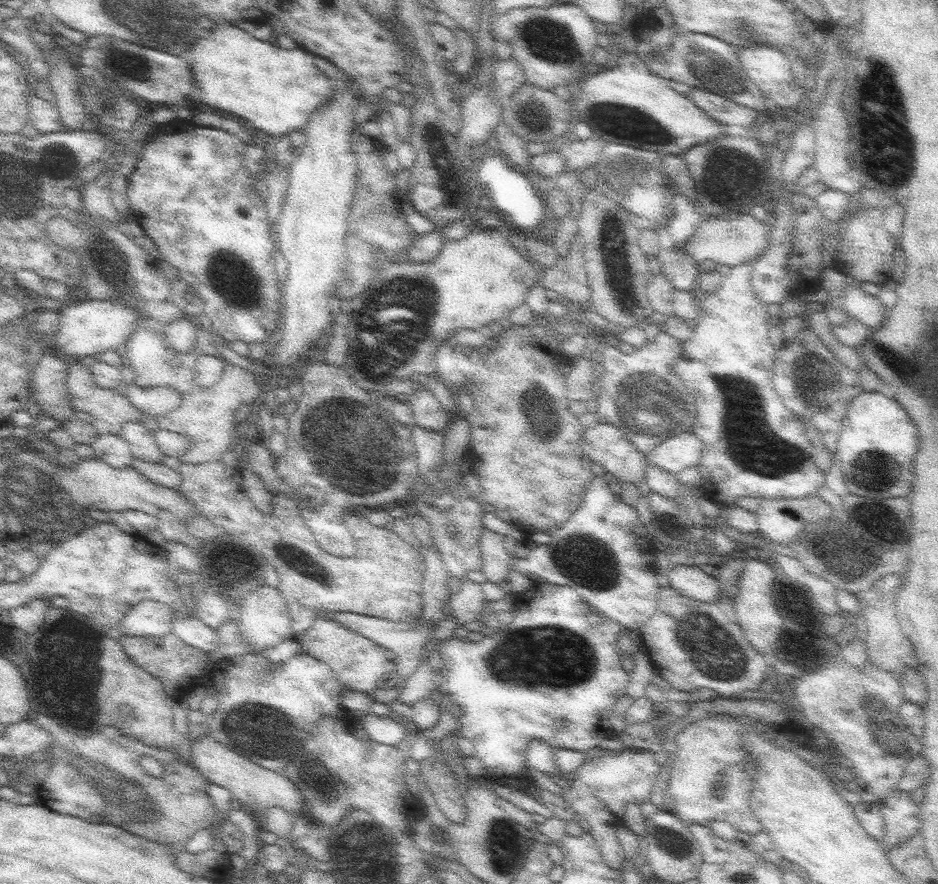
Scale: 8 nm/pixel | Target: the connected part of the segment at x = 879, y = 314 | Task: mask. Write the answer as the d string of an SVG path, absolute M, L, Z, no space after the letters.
M857 290L857 294L843 296L843 306L849 318L859 320L871 332L877 330L881 322L887 318L885 306L879 302L879 298L871 296L871 292L865 292L865 290Z

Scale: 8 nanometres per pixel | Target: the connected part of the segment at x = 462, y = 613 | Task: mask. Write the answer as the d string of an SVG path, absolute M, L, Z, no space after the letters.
M467 578L461 582L461 590L451 596L447 602L447 618L451 618L457 626L467 626L477 620L481 614L481 606L485 604L485 594L479 592L475 582Z

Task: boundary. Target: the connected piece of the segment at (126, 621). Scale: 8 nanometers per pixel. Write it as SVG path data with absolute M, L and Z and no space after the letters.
M145 600L135 604L133 610L123 618L119 632L123 636L167 636L171 634L171 622L175 618L175 610L167 608L167 604L159 604L155 600Z

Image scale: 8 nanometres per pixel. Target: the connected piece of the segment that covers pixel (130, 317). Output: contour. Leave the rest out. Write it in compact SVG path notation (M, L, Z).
M83 300L83 302L75 302L75 306L65 308L59 314L61 320L51 348L71 358L85 358L85 356L95 358L95 354L105 354L105 352L115 352L117 348L125 348L129 336L137 328L137 322L141 320L141 316L133 306L119 304L115 300Z

